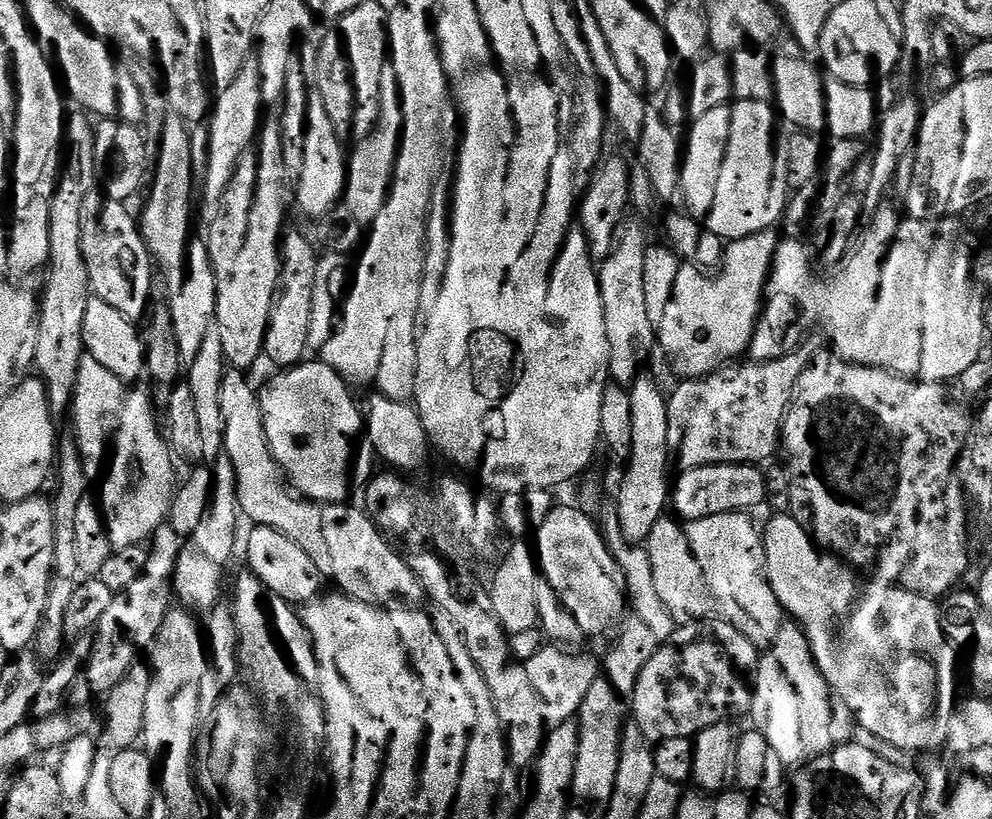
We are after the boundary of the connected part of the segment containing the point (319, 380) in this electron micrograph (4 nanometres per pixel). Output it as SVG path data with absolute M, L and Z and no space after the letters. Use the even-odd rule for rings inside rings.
M306 360L288 371L281 371L264 390L261 389L259 397L264 429L277 465L305 499L315 503L343 503L350 498L354 486L365 487L372 478L374 464L368 456L373 457L375 452L364 431L363 411L355 404L347 381L324 361L313 361Z

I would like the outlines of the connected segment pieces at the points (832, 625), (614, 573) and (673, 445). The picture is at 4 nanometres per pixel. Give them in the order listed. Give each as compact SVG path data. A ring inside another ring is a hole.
M776 514L771 517L773 520L768 525L763 525L762 539L764 541L764 571L768 573L768 581L772 584L774 594L778 598L781 608L795 623L799 624L805 638L812 647L812 657L818 666L818 670L826 678L833 697L840 700L852 711L851 719L859 727L870 730L870 734L875 734L885 742L890 742L893 746L898 746L898 750L906 750L913 754L928 752L931 748L943 749L948 743L948 727L952 721L952 713L957 707L956 700L956 656L957 649L945 638L940 621L940 608L937 601L930 596L919 596L910 590L893 586L888 582L875 582L876 584L863 584L859 580L857 573L843 560L821 550L814 543L807 527L801 524L792 514Z
M553 507L552 513L542 522L542 526L535 533L535 551L538 553L538 571L546 587L538 597L540 605L539 623L543 631L553 636L553 641L584 640L589 636L596 640L599 636L611 637L619 629L626 615L626 593L624 590L624 575L620 567L614 562L610 550L604 541L597 521L589 513L579 507Z
M797 354L779 356L777 360L765 360L763 362L736 362L731 366L725 366L719 372L712 372L703 378L684 378L679 381L673 392L668 396L668 447L673 457L680 456L681 469L697 468L698 466L710 466L711 464L755 464L759 465L760 460L768 460L772 455L777 455L782 444L782 429L784 426L784 415L788 412L788 407L792 405L792 396L796 392L796 383L806 367L806 360Z

